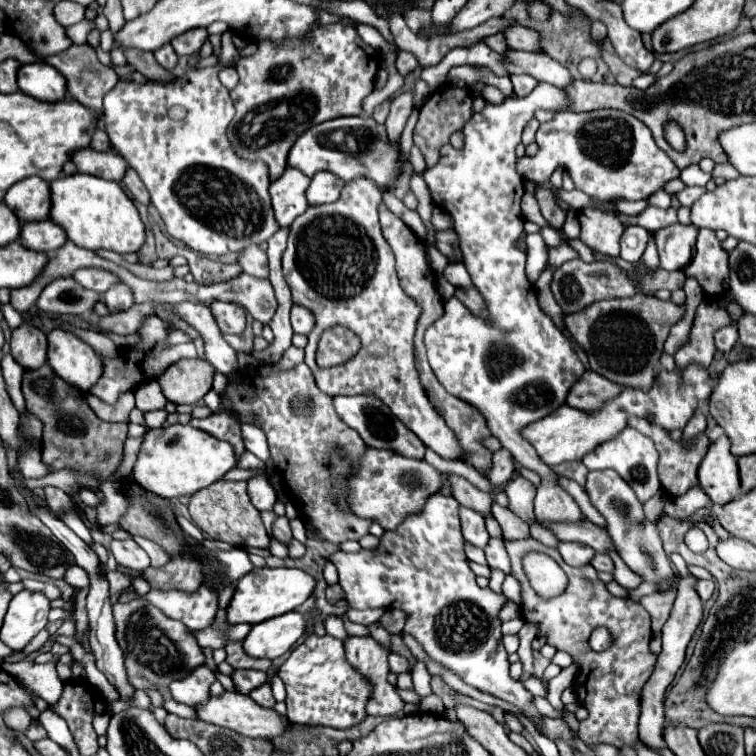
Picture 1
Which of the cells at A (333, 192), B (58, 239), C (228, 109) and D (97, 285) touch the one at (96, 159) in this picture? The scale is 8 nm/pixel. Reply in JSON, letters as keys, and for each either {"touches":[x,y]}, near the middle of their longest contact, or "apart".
{"A":"apart","B":"apart","C":{"touches":[125,160]},"D":"apart"}

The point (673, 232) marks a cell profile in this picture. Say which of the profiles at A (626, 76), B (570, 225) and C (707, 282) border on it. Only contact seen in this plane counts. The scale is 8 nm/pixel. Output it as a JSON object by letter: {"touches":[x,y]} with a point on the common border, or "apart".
{"A":"apart","B":"apart","C":{"touches":[693,251]}}

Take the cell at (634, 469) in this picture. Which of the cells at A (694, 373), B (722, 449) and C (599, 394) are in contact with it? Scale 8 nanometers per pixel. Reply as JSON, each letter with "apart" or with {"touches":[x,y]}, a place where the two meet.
{"A":{"touches":[605,441]},"B":"apart","C":"apart"}

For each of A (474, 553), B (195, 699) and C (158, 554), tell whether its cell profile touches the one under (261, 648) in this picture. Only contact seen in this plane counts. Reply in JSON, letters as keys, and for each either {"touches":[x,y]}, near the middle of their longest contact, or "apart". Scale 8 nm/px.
{"A":"apart","B":"apart","C":"apart"}

